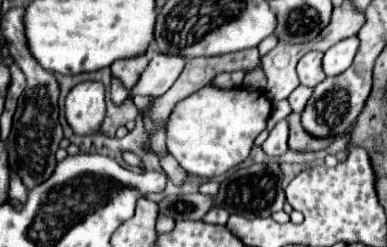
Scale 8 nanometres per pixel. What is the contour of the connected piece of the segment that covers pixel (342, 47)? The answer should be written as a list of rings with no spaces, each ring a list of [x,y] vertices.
[[[349,37],[349,39],[333,45],[333,49],[325,51],[325,55],[323,55],[325,75],[331,77],[331,75],[339,75],[341,71],[345,71],[351,65],[355,53],[357,53],[357,37]]]

